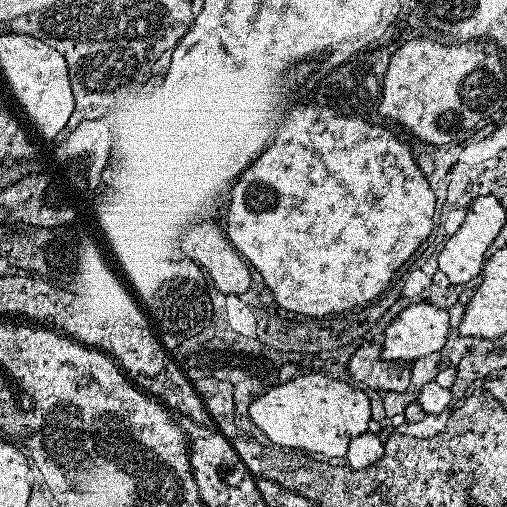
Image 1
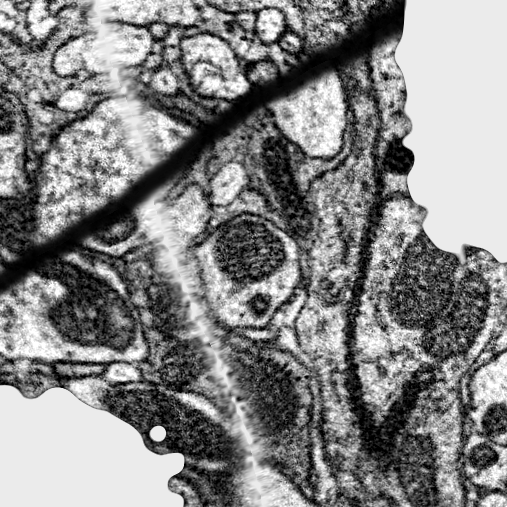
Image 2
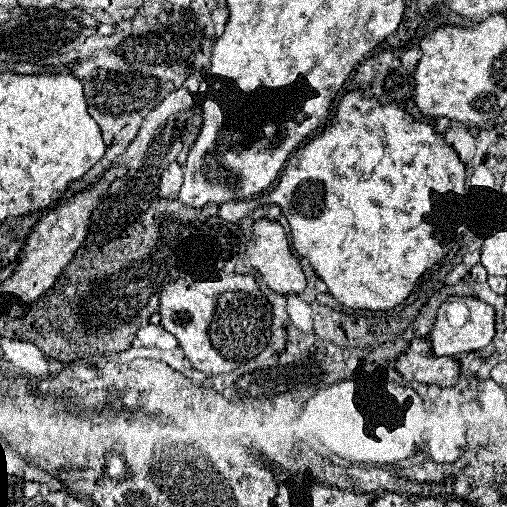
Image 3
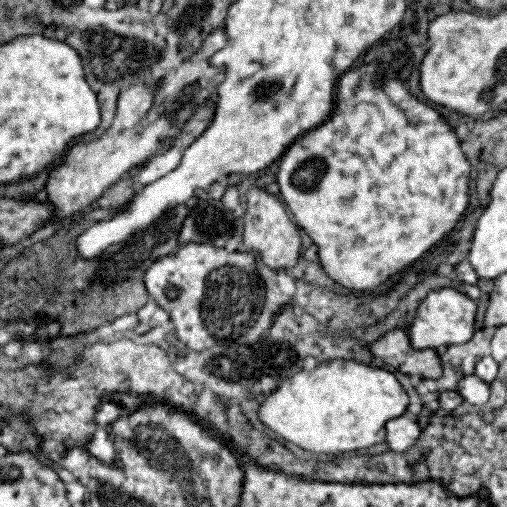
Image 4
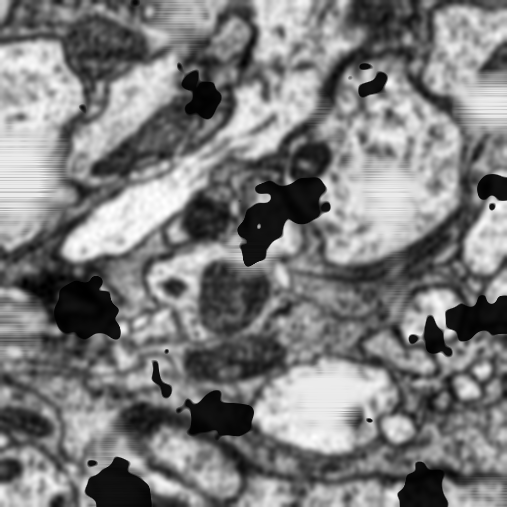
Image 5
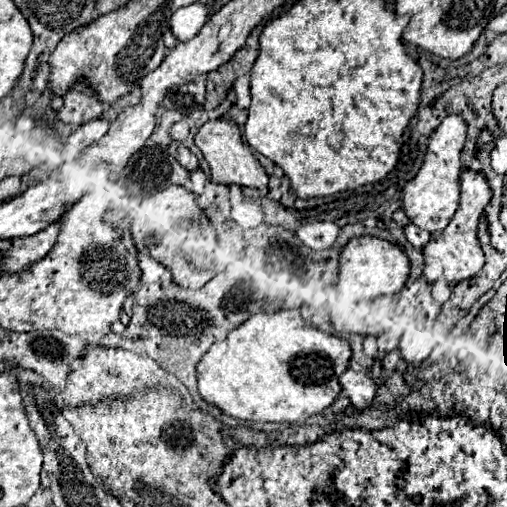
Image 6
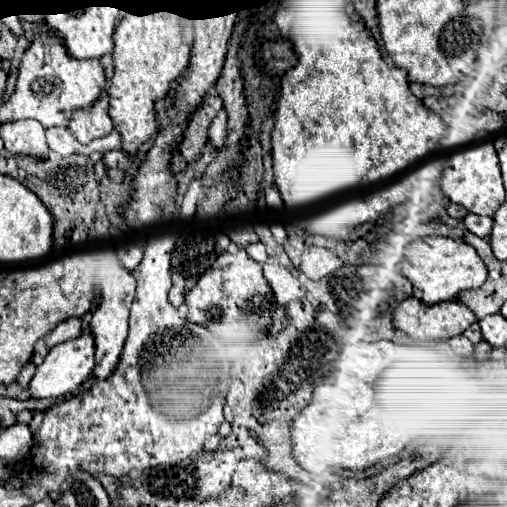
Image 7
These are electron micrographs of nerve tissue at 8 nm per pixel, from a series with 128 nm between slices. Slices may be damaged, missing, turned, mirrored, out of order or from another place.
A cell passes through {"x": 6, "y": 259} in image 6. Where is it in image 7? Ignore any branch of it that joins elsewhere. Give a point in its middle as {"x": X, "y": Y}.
{"x": 111, "y": 324}

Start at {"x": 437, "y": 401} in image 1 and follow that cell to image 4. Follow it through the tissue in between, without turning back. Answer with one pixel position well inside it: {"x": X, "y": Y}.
{"x": 471, "y": 388}

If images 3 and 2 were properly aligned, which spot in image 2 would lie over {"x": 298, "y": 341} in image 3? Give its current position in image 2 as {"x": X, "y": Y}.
{"x": 244, "y": 186}

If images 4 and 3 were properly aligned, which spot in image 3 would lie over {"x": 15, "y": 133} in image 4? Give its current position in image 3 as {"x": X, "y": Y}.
{"x": 13, "y": 164}

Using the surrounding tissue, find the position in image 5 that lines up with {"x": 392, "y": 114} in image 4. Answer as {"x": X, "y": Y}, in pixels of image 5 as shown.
{"x": 392, "y": 114}

